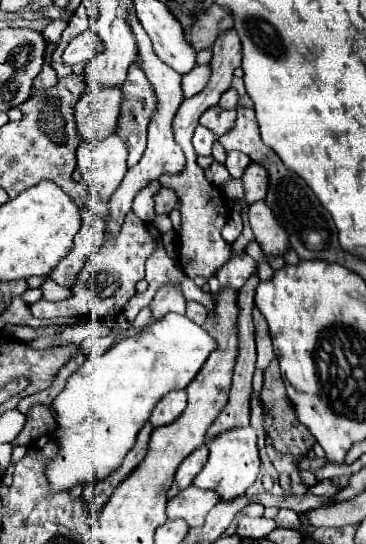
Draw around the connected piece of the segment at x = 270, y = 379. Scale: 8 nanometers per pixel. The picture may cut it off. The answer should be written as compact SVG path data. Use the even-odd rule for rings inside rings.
M276 358L264 370L264 386L262 386L262 392L260 392L260 402L262 402L264 410L268 410L268 414L264 414L262 418L264 418L264 430L272 438L274 450L278 454L306 456L308 450L312 450L312 446L316 444L316 440L308 432L308 428L302 428L302 424L298 424L298 418L294 418L294 410L292 410L292 406L290 406L290 402L286 398L286 390L284 390L284 382L282 382Z

